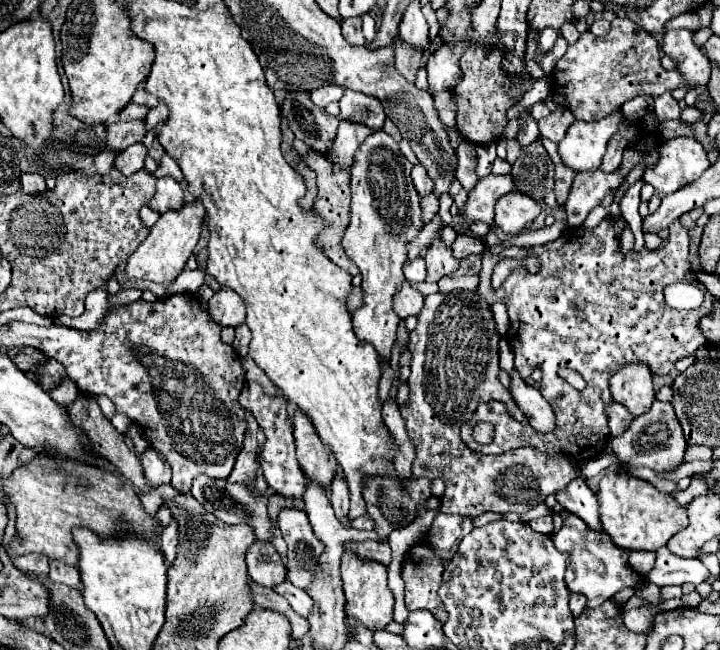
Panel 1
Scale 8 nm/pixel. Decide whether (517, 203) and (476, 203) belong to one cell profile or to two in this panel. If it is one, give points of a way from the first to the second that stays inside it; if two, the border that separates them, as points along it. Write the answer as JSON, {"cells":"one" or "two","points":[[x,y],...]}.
{"cells":"two","points":[[494,227],[494,209],[497,200],[500,200],[505,194],[508,194],[511,190],[514,189]]}

